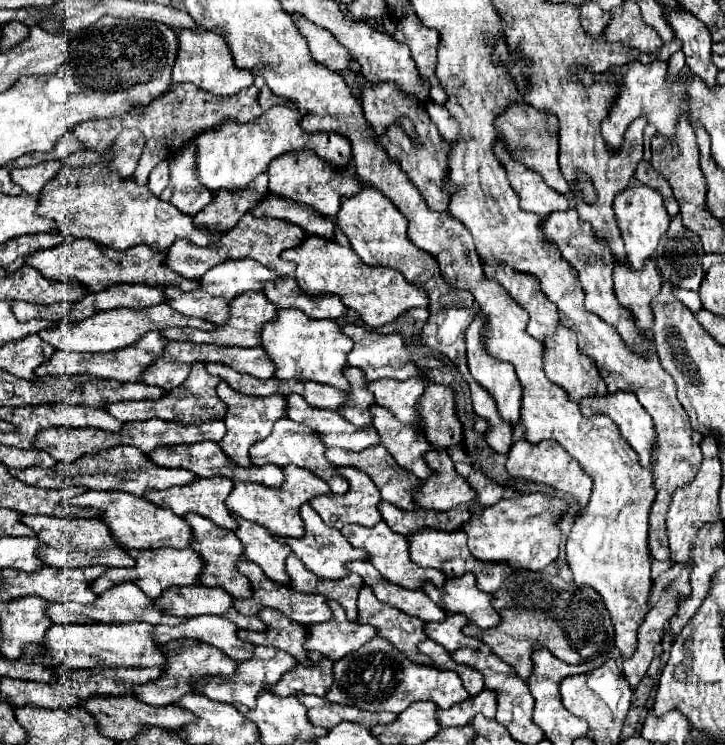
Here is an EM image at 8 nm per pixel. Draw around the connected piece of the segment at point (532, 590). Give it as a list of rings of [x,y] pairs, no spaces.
[[[519,570],[511,574],[503,582],[503,588],[493,594],[495,596],[495,610],[501,612],[501,624],[483,630],[488,646],[493,648],[493,652],[505,660],[509,666],[515,668],[521,680],[527,680],[531,676],[531,654],[537,648],[547,648],[553,656],[567,664],[583,664],[595,656],[601,656],[603,652],[613,650],[613,624],[611,618],[607,616],[607,610],[603,608],[603,602],[599,600],[599,594],[593,592],[591,588],[581,588],[575,582],[565,582],[559,576],[551,576],[547,572],[531,572],[531,570]]]

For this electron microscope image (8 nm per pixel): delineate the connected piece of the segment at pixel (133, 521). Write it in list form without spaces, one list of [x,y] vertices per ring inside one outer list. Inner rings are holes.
[[[89,490],[81,496],[75,496],[69,500],[77,506],[91,506],[99,508],[103,512],[103,520],[111,526],[113,536],[123,544],[127,550],[139,548],[139,550],[157,550],[157,548],[191,548],[193,544],[193,530],[185,518],[175,516],[169,508],[159,508],[153,502],[131,496],[127,492],[99,492]]]

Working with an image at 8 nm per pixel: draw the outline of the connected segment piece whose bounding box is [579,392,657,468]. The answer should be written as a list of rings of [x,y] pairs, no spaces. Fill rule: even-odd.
[[[615,392],[605,398],[587,398],[579,402],[583,416],[605,414],[609,416],[621,430],[621,436],[631,444],[631,448],[641,456],[641,464],[649,464],[653,468],[655,458],[653,450],[657,444],[657,434],[651,416],[641,408],[635,394],[631,392]]]

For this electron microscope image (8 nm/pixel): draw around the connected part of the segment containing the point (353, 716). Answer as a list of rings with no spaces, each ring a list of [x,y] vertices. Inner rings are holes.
[[[299,696],[299,702],[303,706],[307,706],[309,710],[309,720],[315,726],[321,728],[335,728],[337,724],[345,722],[359,722],[359,724],[367,724],[367,726],[377,726],[377,724],[393,724],[397,720],[395,714],[387,714],[387,712],[365,712],[353,706],[343,706],[343,704],[333,704],[327,698],[319,698],[319,696]]]

